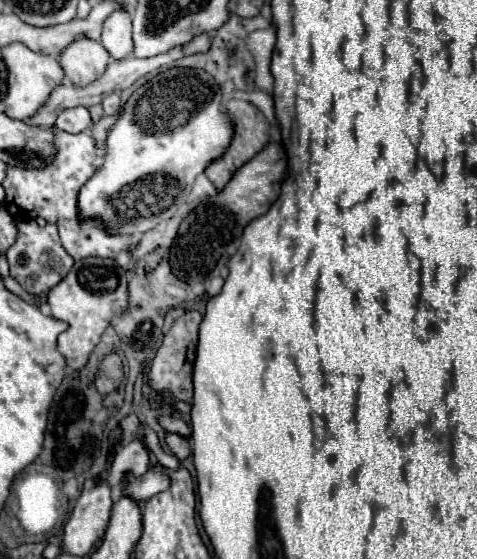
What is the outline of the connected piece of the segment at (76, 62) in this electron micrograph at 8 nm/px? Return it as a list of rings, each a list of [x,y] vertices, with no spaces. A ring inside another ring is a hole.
[[[88,38],[74,40],[68,48],[60,54],[60,66],[64,68],[64,78],[76,86],[84,86],[100,78],[110,62],[108,50]]]

